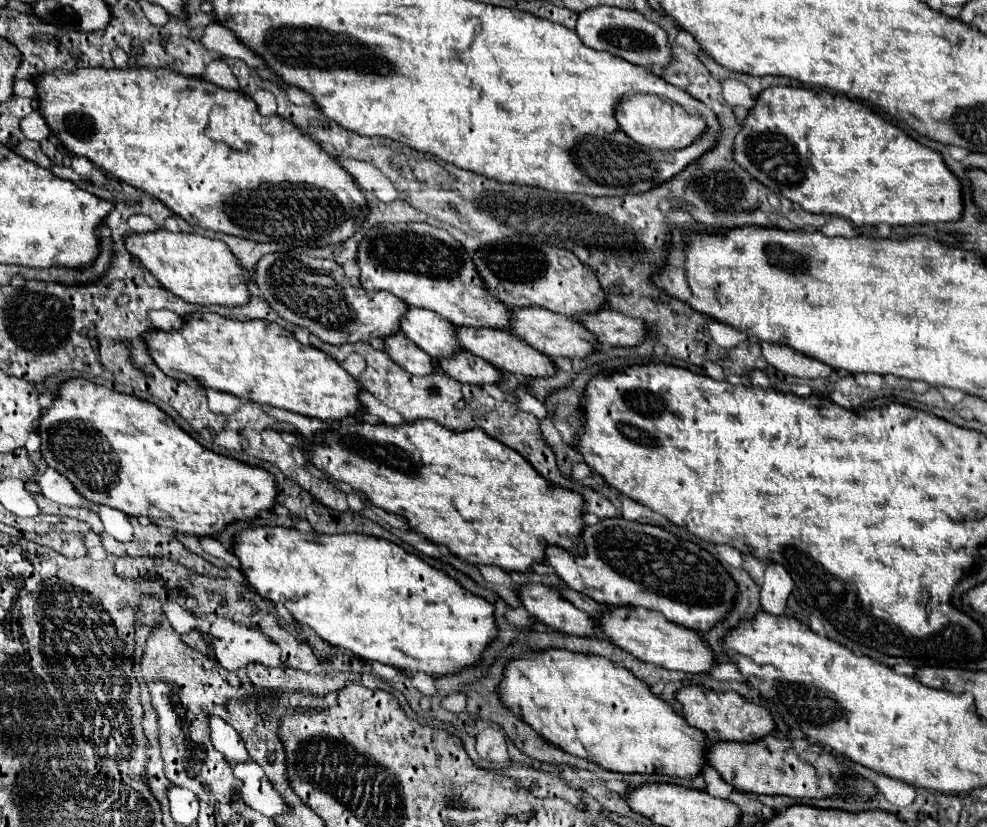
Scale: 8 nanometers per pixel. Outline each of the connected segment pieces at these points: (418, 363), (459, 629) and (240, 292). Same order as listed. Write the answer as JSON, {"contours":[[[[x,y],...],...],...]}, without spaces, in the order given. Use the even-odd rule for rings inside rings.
{"contours":[[[[392,334],[388,338],[382,338],[384,342],[384,352],[404,370],[408,370],[414,376],[426,376],[430,374],[436,364],[432,364],[434,358],[424,356],[424,352],[420,352],[420,348],[416,348],[404,334]]],[[[256,526],[256,528],[246,528],[242,532],[238,532],[232,538],[232,554],[240,560],[240,572],[246,578],[246,584],[264,600],[270,600],[272,604],[284,604],[286,610],[292,614],[292,618],[300,624],[310,626],[322,640],[330,642],[332,646],[344,648],[348,652],[352,652],[358,658],[366,658],[366,660],[376,660],[388,666],[396,666],[400,670],[408,668],[412,672],[426,672],[426,674],[450,674],[450,672],[460,672],[464,666],[474,664],[482,650],[486,648],[486,644],[492,642],[492,638],[496,636],[496,624],[494,624],[494,606],[488,604],[484,598],[474,596],[470,592],[466,592],[456,580],[452,580],[450,576],[446,576],[444,572],[428,566],[424,560],[420,560],[418,556],[412,556],[410,552],[406,552],[402,546],[396,546],[388,540],[382,538],[372,538],[366,534],[334,534],[334,536],[326,536],[326,534],[316,534],[316,532],[300,532],[294,528],[270,528],[270,526]]],[[[152,230],[144,234],[132,234],[124,240],[126,250],[142,262],[142,266],[160,282],[162,288],[180,296],[192,304],[222,304],[222,306],[242,306],[248,302],[250,294],[242,278],[242,266],[232,256],[228,246],[220,240],[210,240],[198,234]]]]}

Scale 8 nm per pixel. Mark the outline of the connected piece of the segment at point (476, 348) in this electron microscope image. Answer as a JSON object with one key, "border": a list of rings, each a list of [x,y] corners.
{"border":[[[456,326],[456,338],[462,350],[484,358],[492,366],[504,372],[514,372],[514,374],[524,374],[524,376],[552,376],[554,374],[554,364],[550,362],[548,356],[536,352],[532,346],[522,344],[516,336],[508,334],[506,330],[494,330],[494,328],[472,328],[472,326]]]}

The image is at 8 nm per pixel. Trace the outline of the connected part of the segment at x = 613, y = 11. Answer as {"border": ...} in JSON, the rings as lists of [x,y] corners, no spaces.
{"border":[[[598,6],[592,10],[584,10],[578,14],[576,34],[586,46],[594,50],[610,52],[636,66],[648,66],[650,62],[658,62],[660,66],[666,66],[670,62],[670,48],[668,48],[666,32],[660,26],[648,22],[644,16],[640,16],[634,10],[612,8],[612,6]]]}

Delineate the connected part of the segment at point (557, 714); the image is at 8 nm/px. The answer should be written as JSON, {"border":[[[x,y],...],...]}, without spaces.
{"border":[[[542,650],[524,658],[514,658],[506,664],[502,682],[498,684],[500,704],[520,710],[520,718],[538,732],[548,744],[564,752],[590,760],[612,772],[638,772],[638,774],[666,774],[680,778],[694,778],[706,766],[704,762],[704,734],[692,730],[688,722],[678,716],[664,700],[654,696],[648,686],[632,676],[622,666],[608,662],[602,656],[584,656],[568,650]]]}

